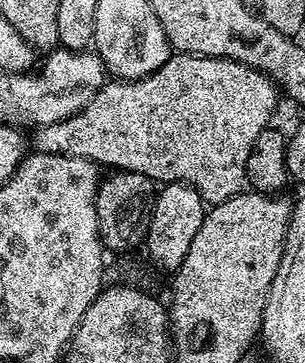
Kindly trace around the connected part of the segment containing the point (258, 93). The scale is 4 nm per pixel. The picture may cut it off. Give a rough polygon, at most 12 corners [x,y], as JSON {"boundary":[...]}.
{"boundary":[[175,52],[38,127],[72,154],[244,193],[280,87],[233,58]]}

